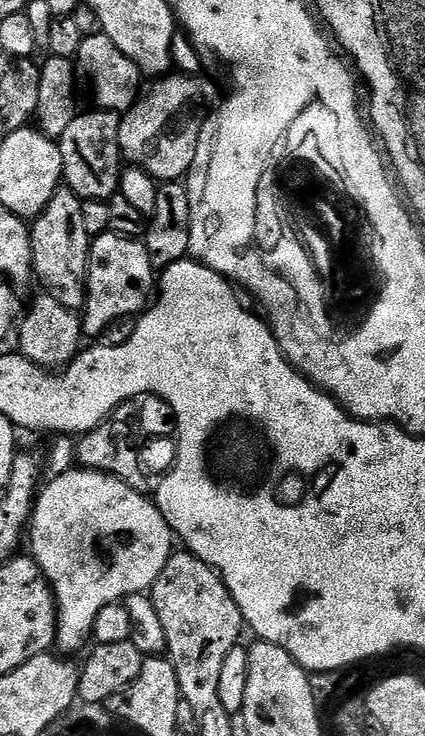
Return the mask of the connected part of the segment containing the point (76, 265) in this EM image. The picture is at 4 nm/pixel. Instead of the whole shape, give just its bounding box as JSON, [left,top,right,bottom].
[31,186,93,309]

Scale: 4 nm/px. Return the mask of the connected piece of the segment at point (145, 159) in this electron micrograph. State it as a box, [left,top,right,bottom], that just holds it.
[120,74,217,182]

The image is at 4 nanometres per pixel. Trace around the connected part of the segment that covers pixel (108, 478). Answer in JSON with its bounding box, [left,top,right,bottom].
[30,466,174,654]

